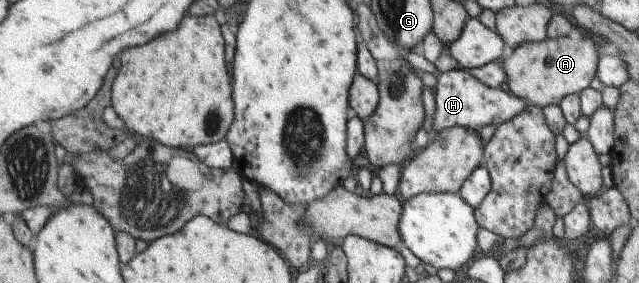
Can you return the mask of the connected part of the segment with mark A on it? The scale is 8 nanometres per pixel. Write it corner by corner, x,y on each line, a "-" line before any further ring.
546,37
538,43
521,45
509,52
503,61
506,70
506,83
510,91
539,108
546,105
558,105
569,94
579,94
588,87
594,77
598,61
596,45
590,37
570,39
570,37

